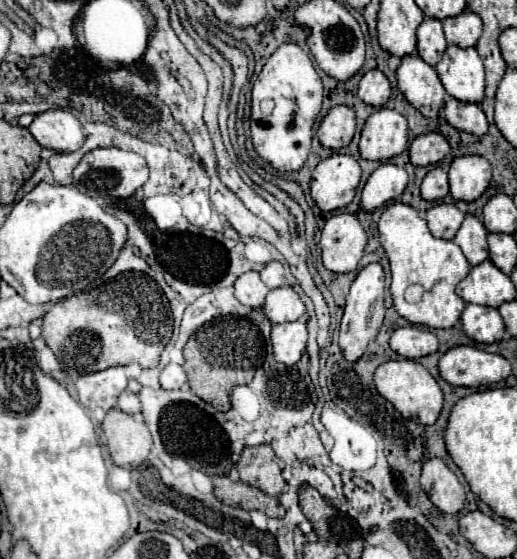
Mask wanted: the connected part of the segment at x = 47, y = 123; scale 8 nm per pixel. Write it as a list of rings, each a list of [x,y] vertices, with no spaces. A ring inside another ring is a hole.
[[[47,110],[37,114],[29,132],[43,148],[51,148],[55,152],[75,152],[85,142],[79,120],[65,110]]]

